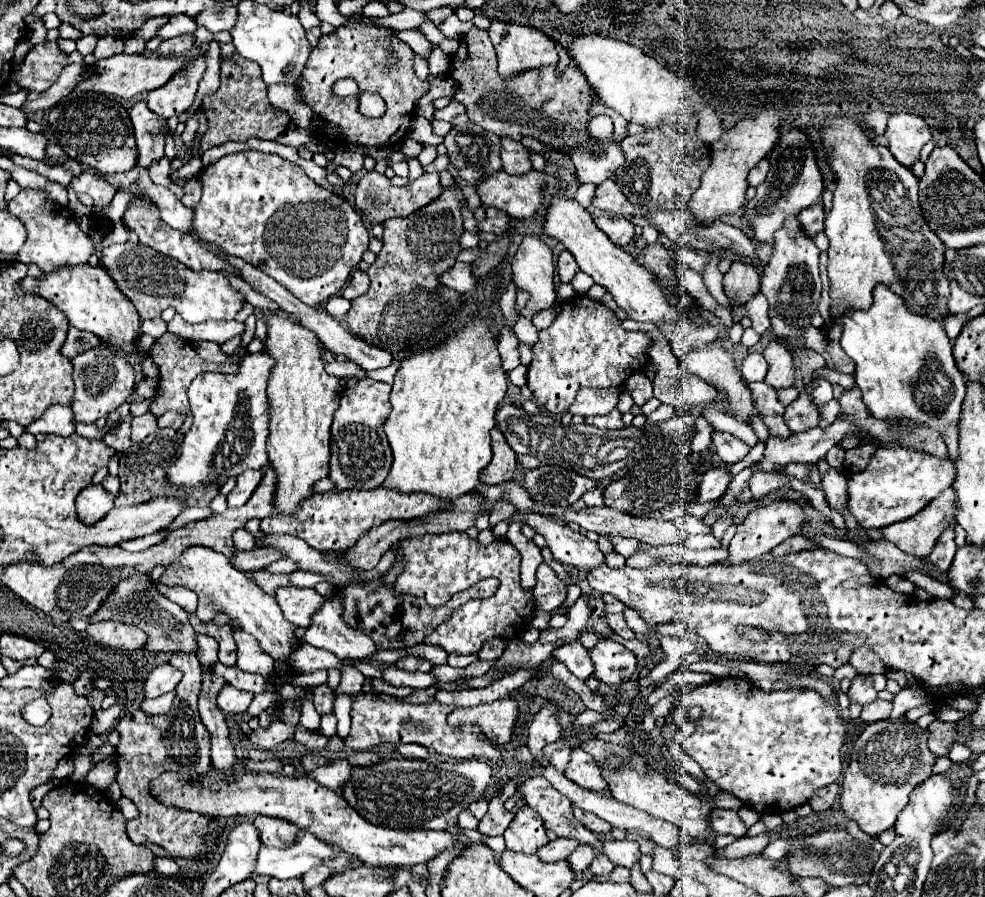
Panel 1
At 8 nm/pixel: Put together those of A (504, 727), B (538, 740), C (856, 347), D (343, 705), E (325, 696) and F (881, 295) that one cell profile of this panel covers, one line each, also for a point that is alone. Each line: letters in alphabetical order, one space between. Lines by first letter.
A
B
C F
D
E

